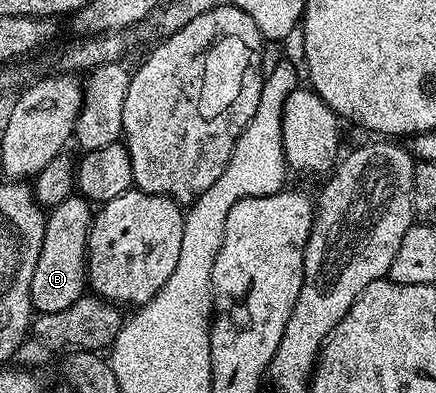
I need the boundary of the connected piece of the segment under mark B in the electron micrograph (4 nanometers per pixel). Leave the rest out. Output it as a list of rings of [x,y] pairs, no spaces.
[[[74,193],[62,205],[51,208],[44,220],[42,253],[38,253],[38,266],[34,268],[34,281],[30,281],[33,308],[39,314],[58,313],[70,309],[86,291],[86,256],[88,234],[92,228],[94,207],[89,200]]]

